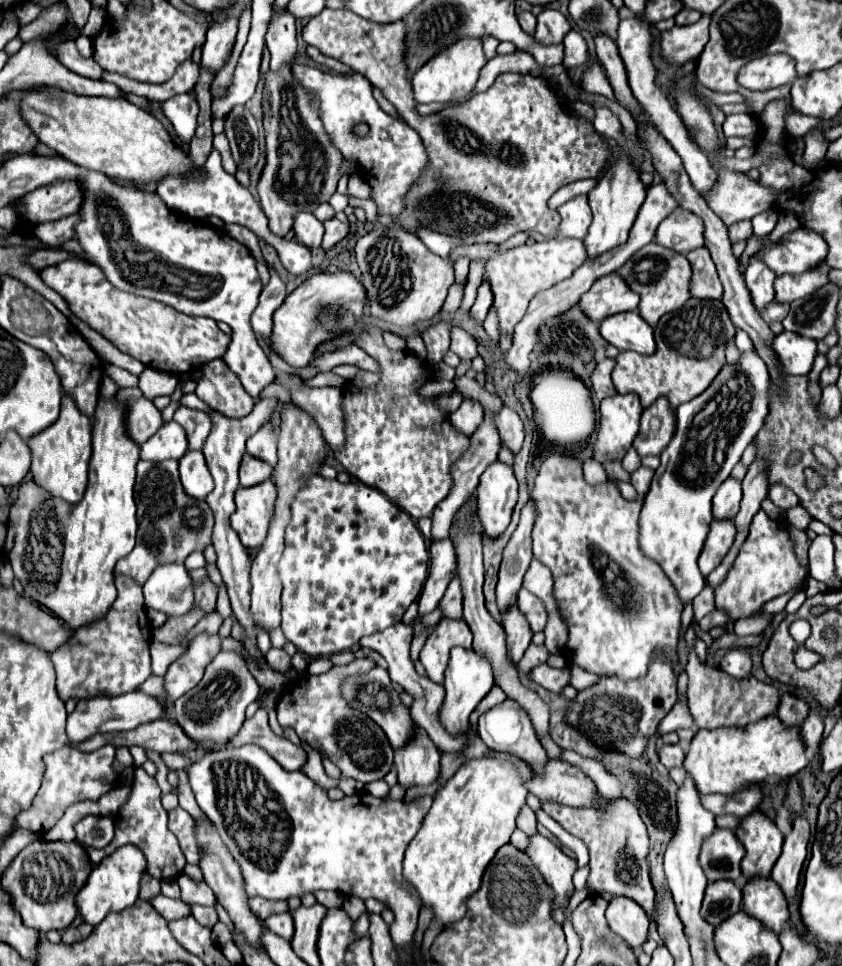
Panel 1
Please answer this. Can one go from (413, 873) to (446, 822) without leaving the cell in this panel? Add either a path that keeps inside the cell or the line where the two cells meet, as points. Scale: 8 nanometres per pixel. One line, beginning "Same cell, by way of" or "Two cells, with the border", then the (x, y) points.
Same cell, by way of (420, 877)

